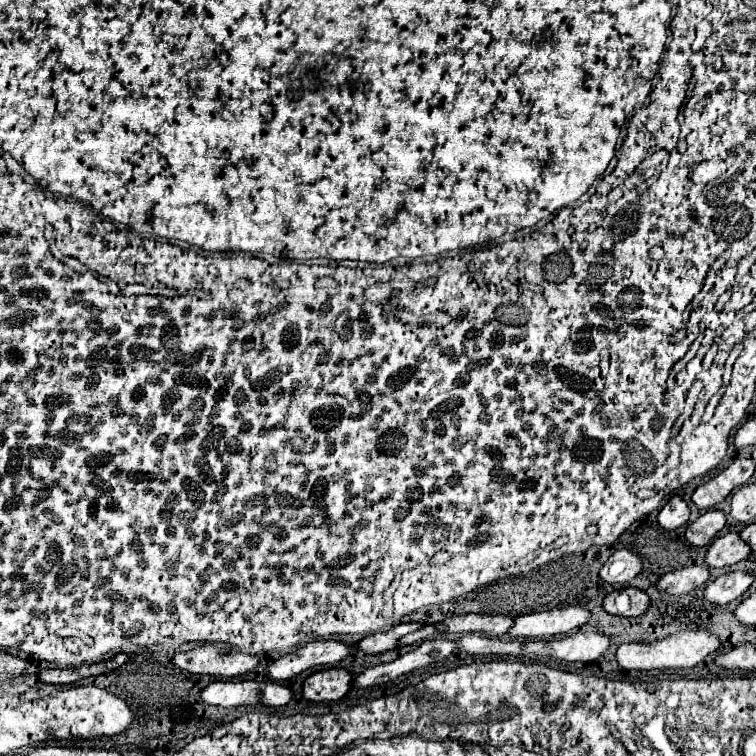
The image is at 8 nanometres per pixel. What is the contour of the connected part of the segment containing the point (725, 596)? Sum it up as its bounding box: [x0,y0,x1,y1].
[705,572,753,604]

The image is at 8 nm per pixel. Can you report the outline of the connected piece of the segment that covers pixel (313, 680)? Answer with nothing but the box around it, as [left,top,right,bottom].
[303,668,353,702]

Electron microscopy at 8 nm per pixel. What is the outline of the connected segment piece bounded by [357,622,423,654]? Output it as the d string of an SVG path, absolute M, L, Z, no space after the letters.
M407 622L407 624L399 624L387 632L377 632L377 634L371 634L367 638L363 638L357 646L359 650L363 650L365 654L383 654L383 652L389 652L389 650L395 650L399 646L399 640L415 630L423 628L423 624L417 624L417 622Z

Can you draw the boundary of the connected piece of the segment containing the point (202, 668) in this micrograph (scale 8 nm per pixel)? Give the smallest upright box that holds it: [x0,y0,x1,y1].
[173,644,259,678]

